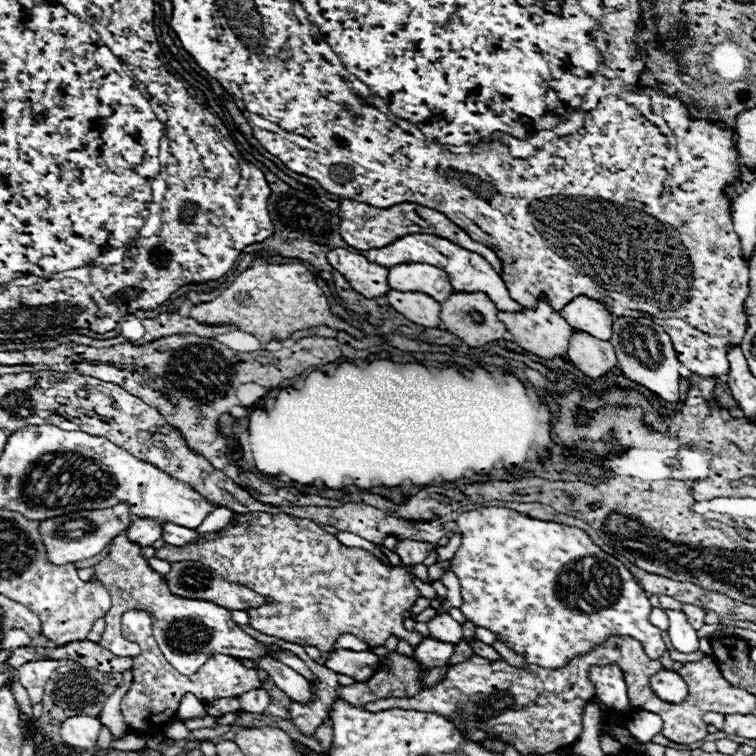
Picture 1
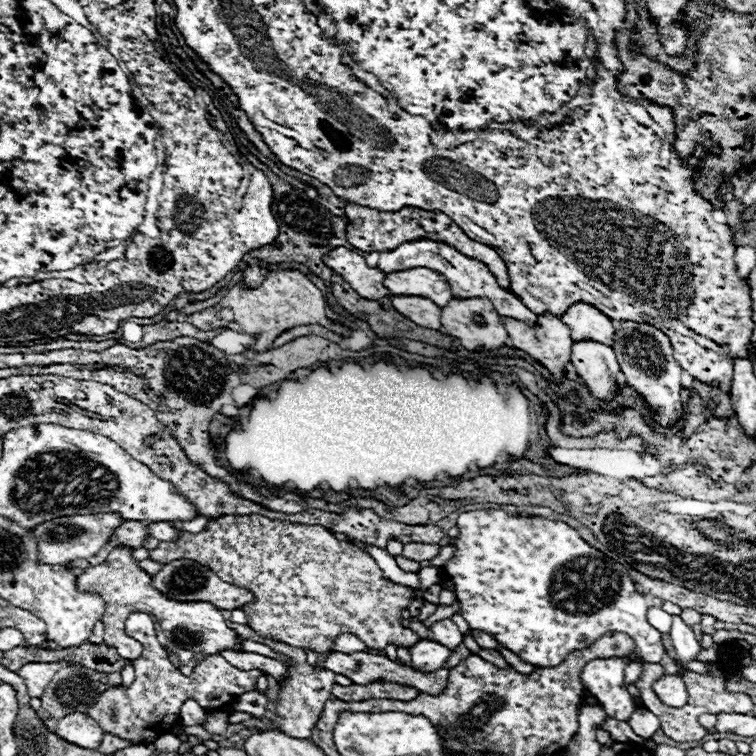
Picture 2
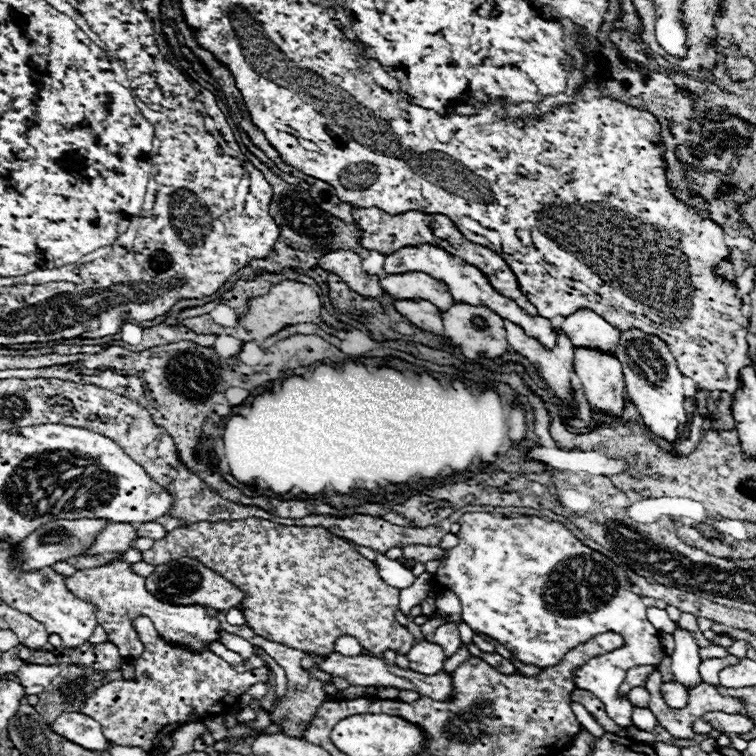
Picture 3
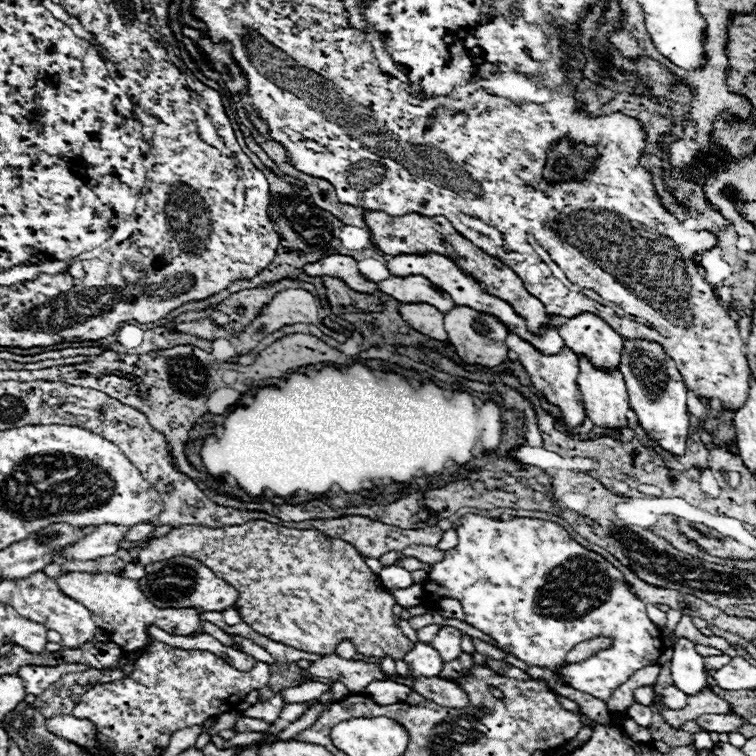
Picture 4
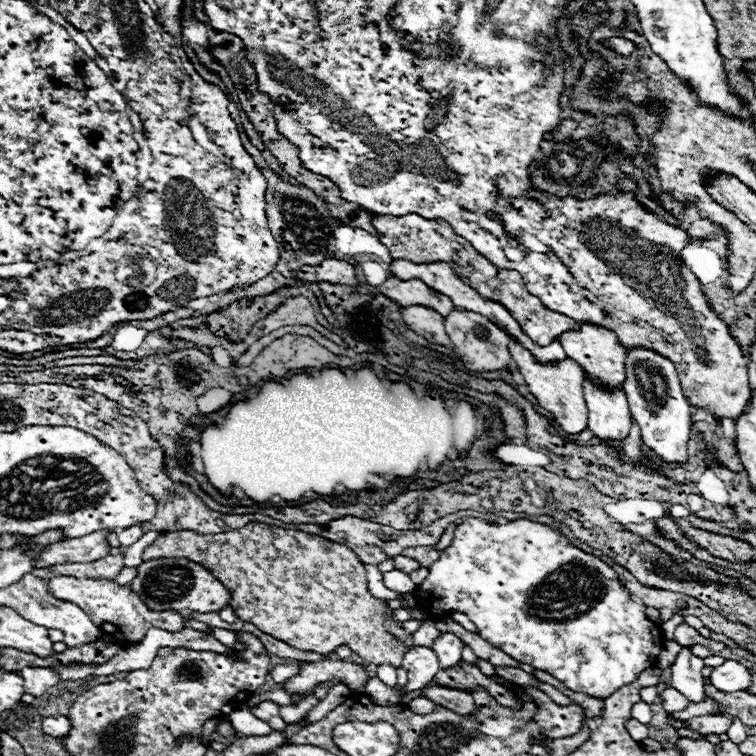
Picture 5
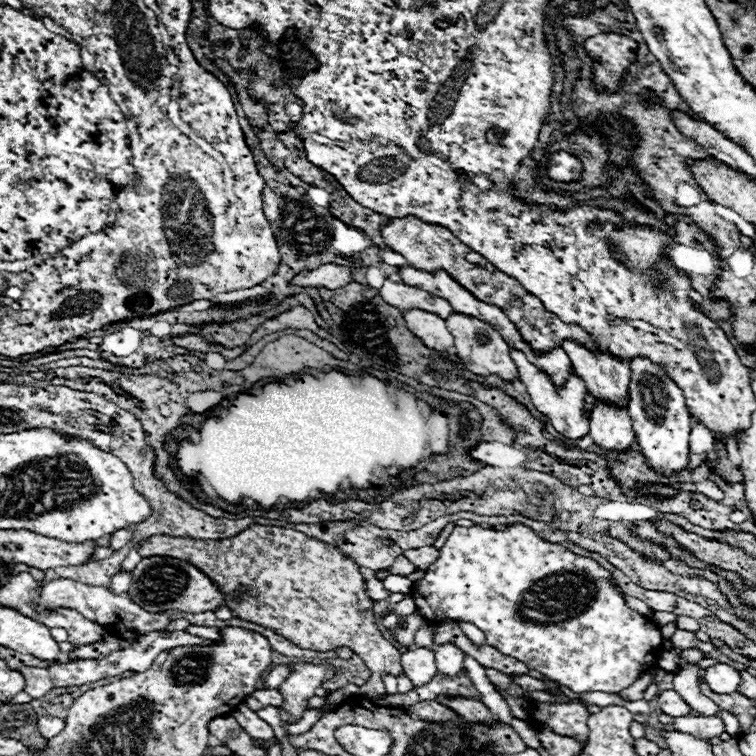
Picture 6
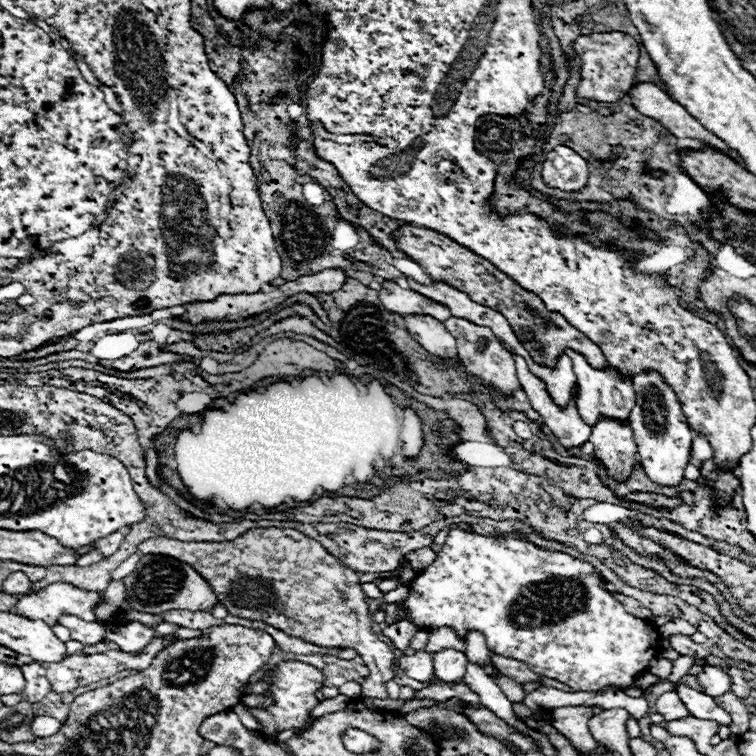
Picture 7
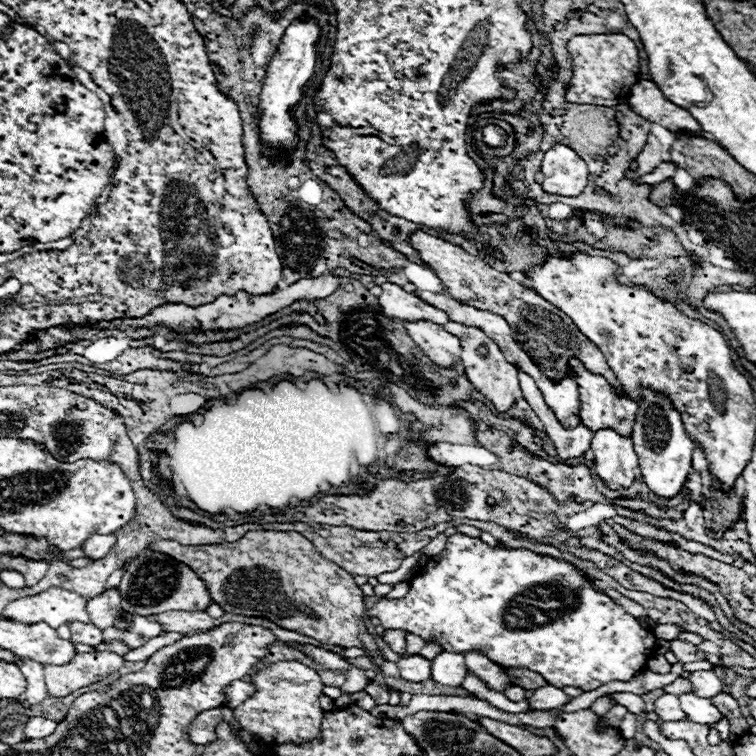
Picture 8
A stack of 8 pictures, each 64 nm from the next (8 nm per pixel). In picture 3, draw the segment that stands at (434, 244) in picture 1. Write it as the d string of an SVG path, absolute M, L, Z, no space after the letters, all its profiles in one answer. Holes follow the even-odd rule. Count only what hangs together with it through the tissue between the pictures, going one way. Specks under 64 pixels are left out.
M422 244L422 246L406 246L396 250L394 254L386 254L384 256L384 272L386 274L402 274L404 270L426 270L426 274L432 274L432 278L442 278L442 282L448 284L448 290L454 298L454 302L470 302L470 304L484 304L492 310L496 310L496 314L500 314L506 320L518 322L518 326L524 326L526 334L532 334L534 338L538 338L540 342L544 342L544 346L554 346L556 344L556 334L552 332L552 324L550 320L544 320L542 316L530 316L526 314L514 300L498 294L494 290L494 286L490 284L490 280L472 264L466 264L462 260L458 260L454 254L446 252L444 248L432 246L432 244Z

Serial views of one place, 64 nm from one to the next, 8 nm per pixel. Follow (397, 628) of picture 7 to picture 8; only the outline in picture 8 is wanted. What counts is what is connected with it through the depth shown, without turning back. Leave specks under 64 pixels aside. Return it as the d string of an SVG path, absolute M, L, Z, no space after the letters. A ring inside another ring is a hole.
M384 630L382 632L382 638L388 642L388 646L398 652L398 654L404 654L406 650L406 630Z

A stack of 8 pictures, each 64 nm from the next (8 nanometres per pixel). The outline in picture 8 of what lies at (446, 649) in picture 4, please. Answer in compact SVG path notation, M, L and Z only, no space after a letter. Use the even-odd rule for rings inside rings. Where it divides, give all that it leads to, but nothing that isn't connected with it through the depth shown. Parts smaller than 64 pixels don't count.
M440 652L432 660L432 680L444 686L462 686L466 678L466 660L458 652Z

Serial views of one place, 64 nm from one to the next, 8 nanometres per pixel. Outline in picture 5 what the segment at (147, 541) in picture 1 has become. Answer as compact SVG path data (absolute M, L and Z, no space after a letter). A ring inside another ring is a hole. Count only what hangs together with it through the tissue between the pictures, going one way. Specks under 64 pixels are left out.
M98 530L84 538L56 542L40 556L36 566L46 568L46 566L64 564L64 562L94 562L98 558L104 558L110 554L110 546L106 540L108 534L110 530Z

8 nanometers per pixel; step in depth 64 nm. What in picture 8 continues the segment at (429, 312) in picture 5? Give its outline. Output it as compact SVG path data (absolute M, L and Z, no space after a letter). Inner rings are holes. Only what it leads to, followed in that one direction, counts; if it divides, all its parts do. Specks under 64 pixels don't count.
M428 320L404 322L408 336L420 346L420 350L438 366L460 368L460 342L456 336Z

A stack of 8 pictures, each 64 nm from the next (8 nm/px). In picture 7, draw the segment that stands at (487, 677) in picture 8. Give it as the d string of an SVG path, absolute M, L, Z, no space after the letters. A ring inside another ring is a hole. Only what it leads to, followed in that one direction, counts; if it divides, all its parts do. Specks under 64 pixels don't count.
M468 632L466 634L466 656L470 662L480 664L488 674L498 672L490 660L488 660L488 648L486 648L486 640L480 632Z

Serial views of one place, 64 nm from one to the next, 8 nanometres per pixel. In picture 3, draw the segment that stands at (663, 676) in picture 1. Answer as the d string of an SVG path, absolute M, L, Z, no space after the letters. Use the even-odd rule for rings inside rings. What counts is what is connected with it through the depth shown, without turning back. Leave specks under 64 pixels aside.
M676 680L662 682L660 694L662 694L664 702L666 702L670 708L684 708L684 706L688 704L688 690L686 690L680 682L676 682Z

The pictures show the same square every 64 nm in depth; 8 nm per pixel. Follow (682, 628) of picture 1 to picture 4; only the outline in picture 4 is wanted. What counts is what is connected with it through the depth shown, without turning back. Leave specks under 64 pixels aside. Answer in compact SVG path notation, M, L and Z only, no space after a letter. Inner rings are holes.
M676 638L672 654L672 680L688 696L698 694L706 684L704 676L704 658L696 652L696 644L688 638Z

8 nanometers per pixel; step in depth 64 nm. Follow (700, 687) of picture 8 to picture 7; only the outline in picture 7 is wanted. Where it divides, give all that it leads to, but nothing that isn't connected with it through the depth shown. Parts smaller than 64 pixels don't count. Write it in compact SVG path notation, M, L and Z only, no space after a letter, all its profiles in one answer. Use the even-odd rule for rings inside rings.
M706 666L698 674L698 682L708 696L726 694L726 692L730 692L730 686L732 686L732 678L728 676L728 672L718 666Z

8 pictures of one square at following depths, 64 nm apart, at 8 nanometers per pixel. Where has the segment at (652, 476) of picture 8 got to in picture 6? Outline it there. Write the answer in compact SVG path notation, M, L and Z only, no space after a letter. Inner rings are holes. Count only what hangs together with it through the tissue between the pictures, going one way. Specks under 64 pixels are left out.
M632 358L630 360L630 384L628 384L628 412L632 418L634 434L642 454L648 458L648 464L662 470L684 470L688 464L688 438L690 438L690 412L686 408L682 390L668 376L662 364L650 362L650 358Z

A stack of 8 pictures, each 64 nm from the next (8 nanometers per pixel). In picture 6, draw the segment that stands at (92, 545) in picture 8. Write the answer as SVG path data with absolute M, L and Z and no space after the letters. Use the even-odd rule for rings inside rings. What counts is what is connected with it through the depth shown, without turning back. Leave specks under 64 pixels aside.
M124 528L124 530L116 530L116 534L112 534L112 540L110 540L110 548L112 550L120 550L124 548L132 538L132 530L130 528Z

